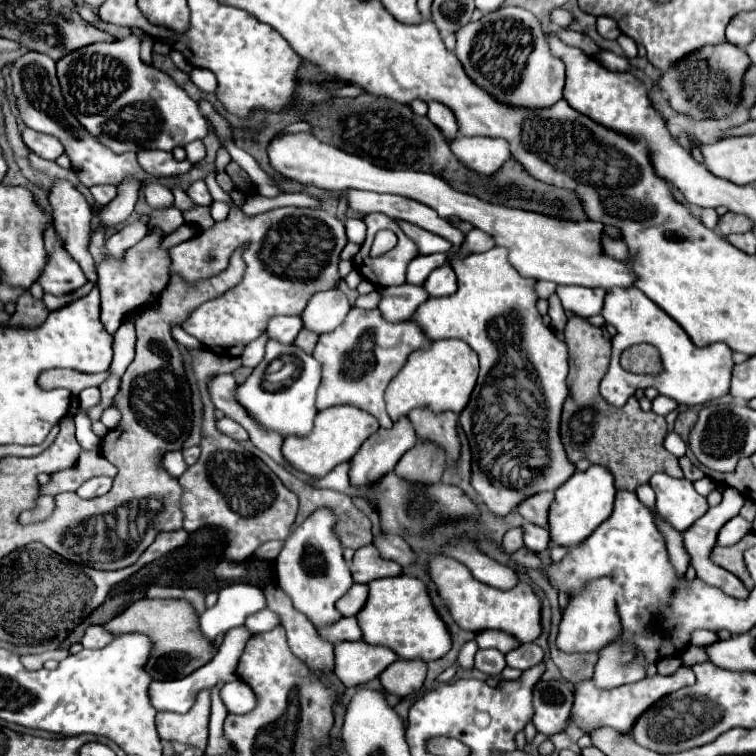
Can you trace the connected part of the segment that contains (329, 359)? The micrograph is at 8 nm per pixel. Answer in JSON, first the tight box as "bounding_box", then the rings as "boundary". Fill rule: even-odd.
{"bounding_box":[313,307,429,429],"boundary":[[[353,307],[345,317],[343,325],[333,333],[321,335],[313,357],[321,363],[321,385],[317,393],[317,409],[329,409],[335,405],[355,405],[367,413],[373,413],[379,421],[379,427],[389,429],[393,423],[385,411],[385,389],[389,381],[405,365],[411,351],[429,345],[429,339],[423,337],[421,329],[413,321],[387,323],[381,319],[379,309],[357,309]]]}

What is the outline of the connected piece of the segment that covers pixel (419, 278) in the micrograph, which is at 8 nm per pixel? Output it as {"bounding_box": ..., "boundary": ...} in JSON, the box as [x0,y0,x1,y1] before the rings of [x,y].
{"bounding_box":[407,253,447,285],"boundary":[[[439,253],[439,255],[417,255],[407,265],[407,283],[411,283],[411,285],[413,283],[415,285],[423,285],[425,279],[427,279],[427,275],[433,269],[437,269],[437,267],[441,267],[445,263],[445,257],[447,255],[443,255],[443,253]]]}

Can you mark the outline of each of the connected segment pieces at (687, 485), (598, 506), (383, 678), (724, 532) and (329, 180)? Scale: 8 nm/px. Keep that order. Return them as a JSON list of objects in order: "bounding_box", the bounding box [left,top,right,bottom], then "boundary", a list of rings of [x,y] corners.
[{"bounding_box":[651,473,707,531],"boundary":[[[665,473],[651,477],[651,487],[657,493],[657,513],[667,519],[677,531],[685,531],[707,511],[707,501],[687,479],[673,479]]]},{"bounding_box":[549,465,615,549],"boundary":[[[591,465],[587,471],[573,473],[557,491],[549,509],[549,533],[551,543],[573,549],[581,545],[613,511],[615,499],[613,475],[599,465]]]},{"bounding_box":[379,659,427,699],"boundary":[[[397,659],[379,675],[379,681],[381,681],[381,687],[385,693],[391,693],[391,695],[397,695],[399,699],[403,699],[421,689],[421,685],[425,681],[425,673],[427,673],[425,661]]]},{"bounding_box":[717,517,751,545],"boundary":[[[733,517],[731,521],[727,521],[717,537],[717,545],[735,545],[737,541],[741,541],[747,533],[751,531],[751,523],[745,521],[743,517]]]},{"bounding_box":[269,133,635,289],"boundary":[[[295,133],[275,137],[269,143],[269,163],[271,167],[303,185],[313,185],[319,189],[363,189],[375,193],[391,193],[407,199],[421,201],[439,213],[443,219],[463,219],[473,227],[489,233],[495,239],[497,247],[505,247],[509,251],[509,261],[517,269],[521,277],[529,279],[545,279],[557,285],[565,283],[599,283],[601,289],[613,287],[631,287],[635,281],[633,271],[623,261],[615,261],[615,257],[607,255],[601,245],[603,225],[595,221],[559,221],[555,217],[543,217],[543,213],[527,213],[523,209],[511,209],[503,205],[493,205],[481,201],[475,195],[459,193],[449,187],[441,177],[433,173],[419,171],[391,171],[383,167],[375,167],[369,161],[349,155],[333,145],[321,143],[311,133]]]}]

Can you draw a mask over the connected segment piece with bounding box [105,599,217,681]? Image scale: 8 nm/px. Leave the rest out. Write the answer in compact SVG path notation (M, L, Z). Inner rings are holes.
M139 599L131 607L127 607L121 615L105 623L105 629L109 629L109 633L115 633L115 637L125 633L147 633L147 637L151 637L153 647L151 657L147 659L147 673L151 673L155 681L187 677L195 669L209 663L217 651L213 643L209 643L201 635L199 617L195 609L181 599Z

